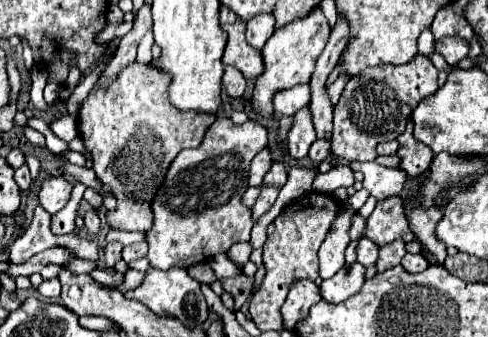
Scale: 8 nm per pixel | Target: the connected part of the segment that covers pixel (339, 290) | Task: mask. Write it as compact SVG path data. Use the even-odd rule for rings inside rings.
M358 261L354 263L346 263L334 277L324 279L320 285L320 293L322 299L326 299L328 303L340 303L346 297L356 295L366 281L366 267Z

